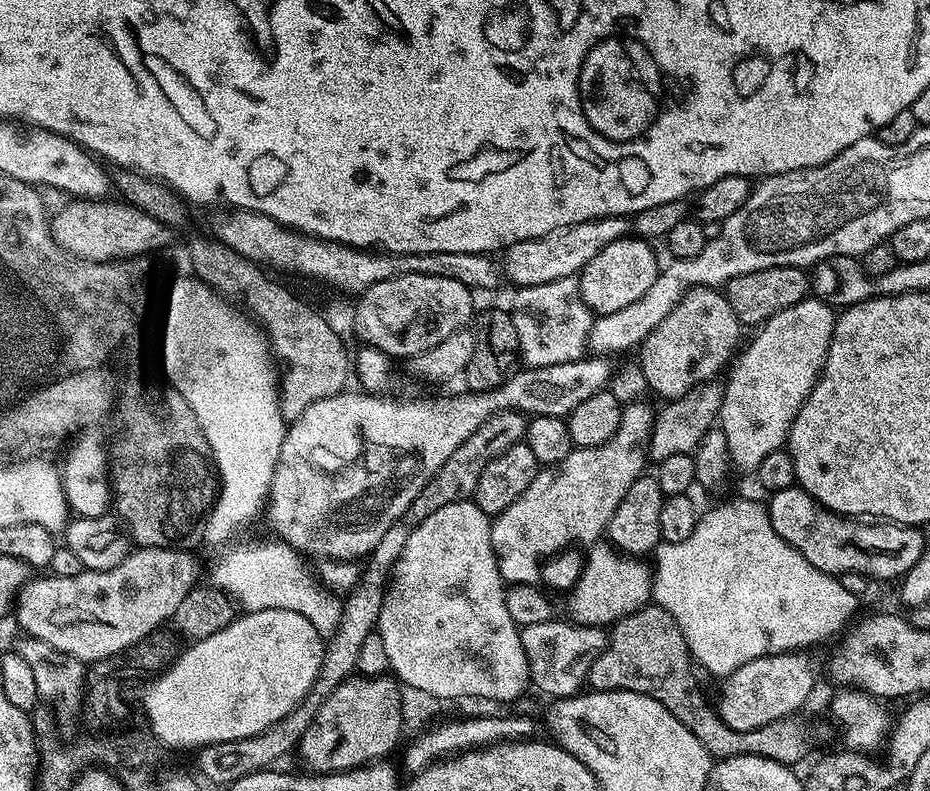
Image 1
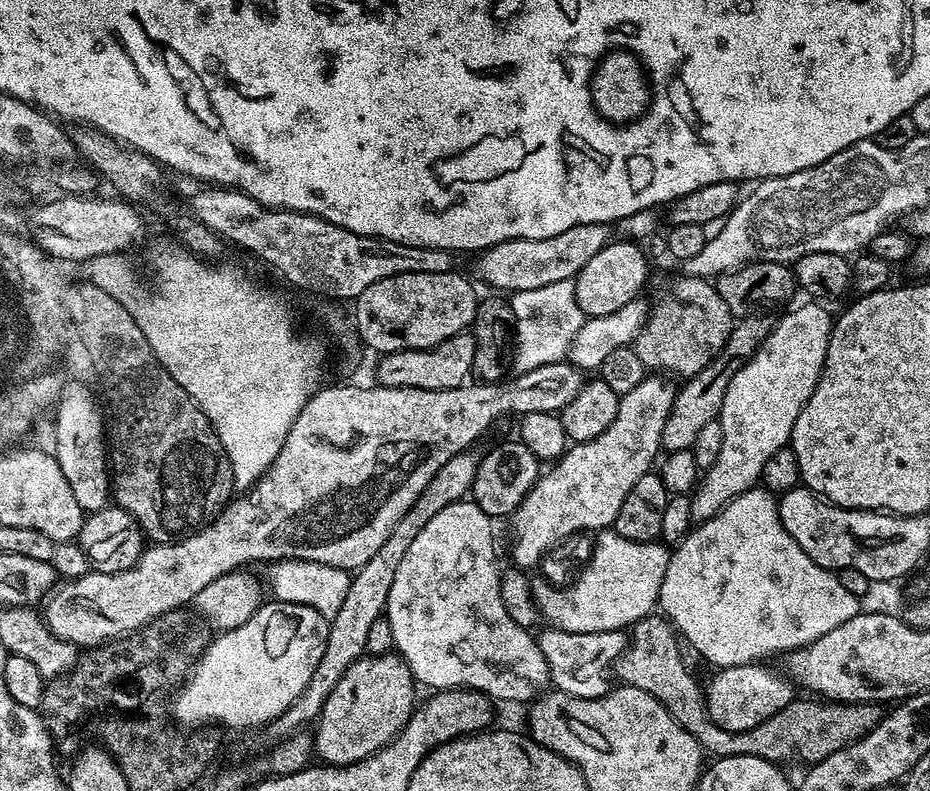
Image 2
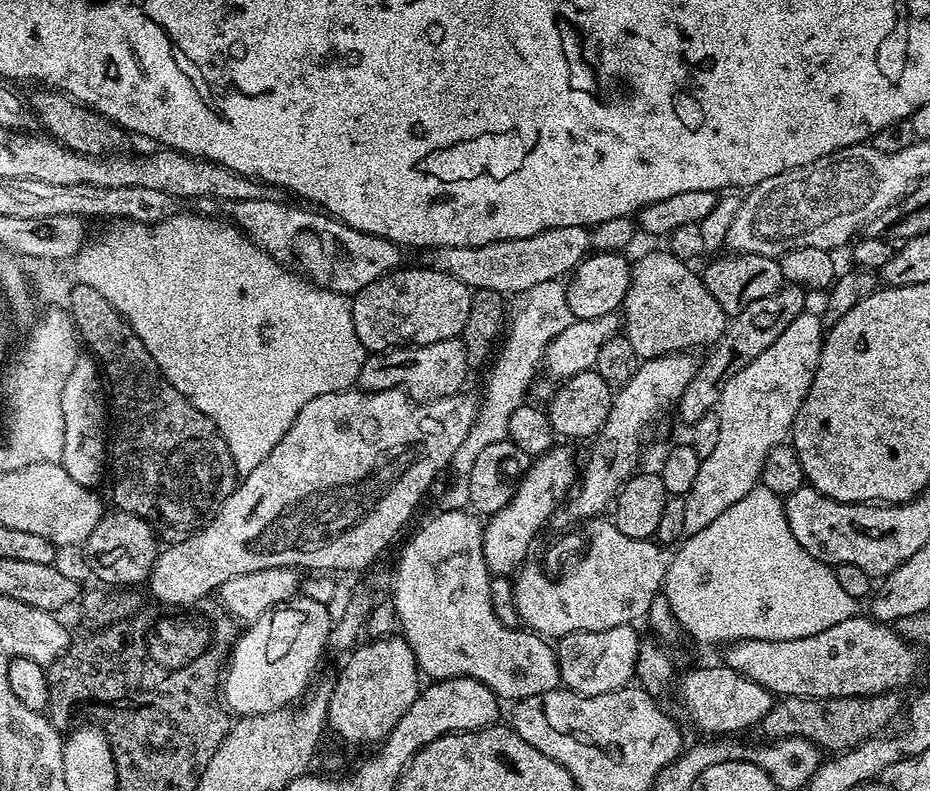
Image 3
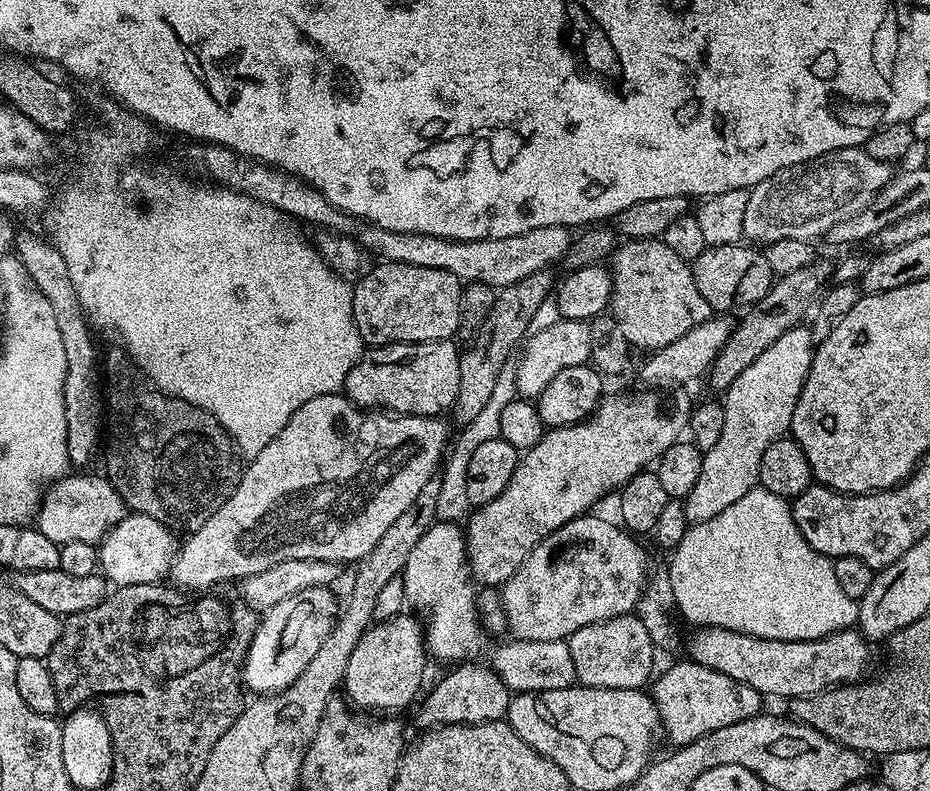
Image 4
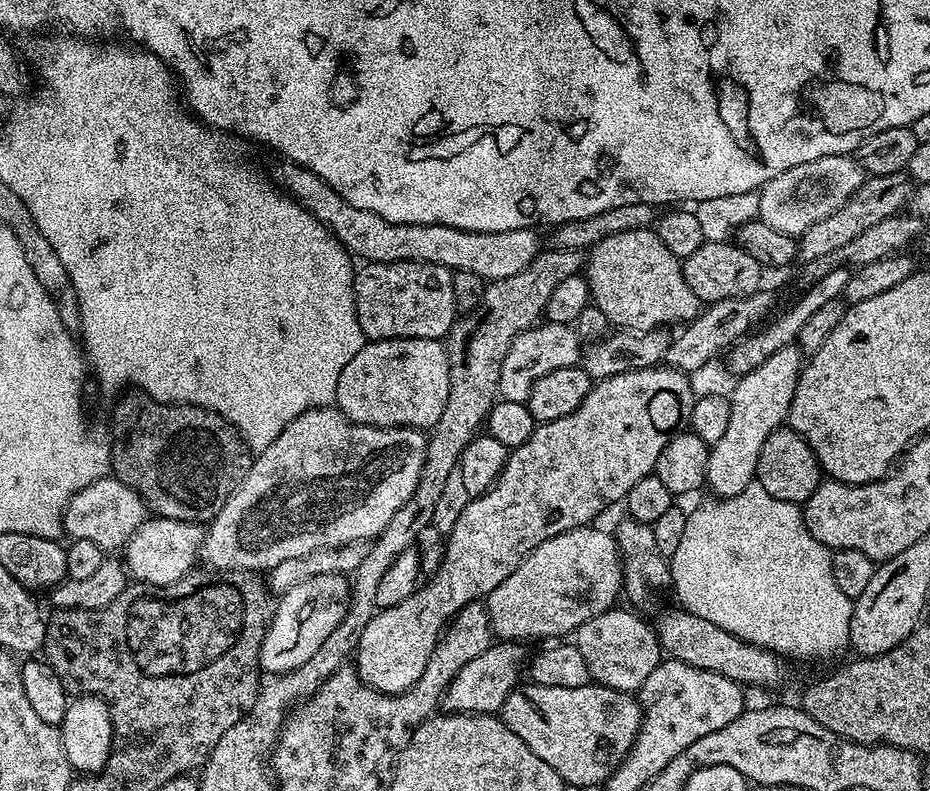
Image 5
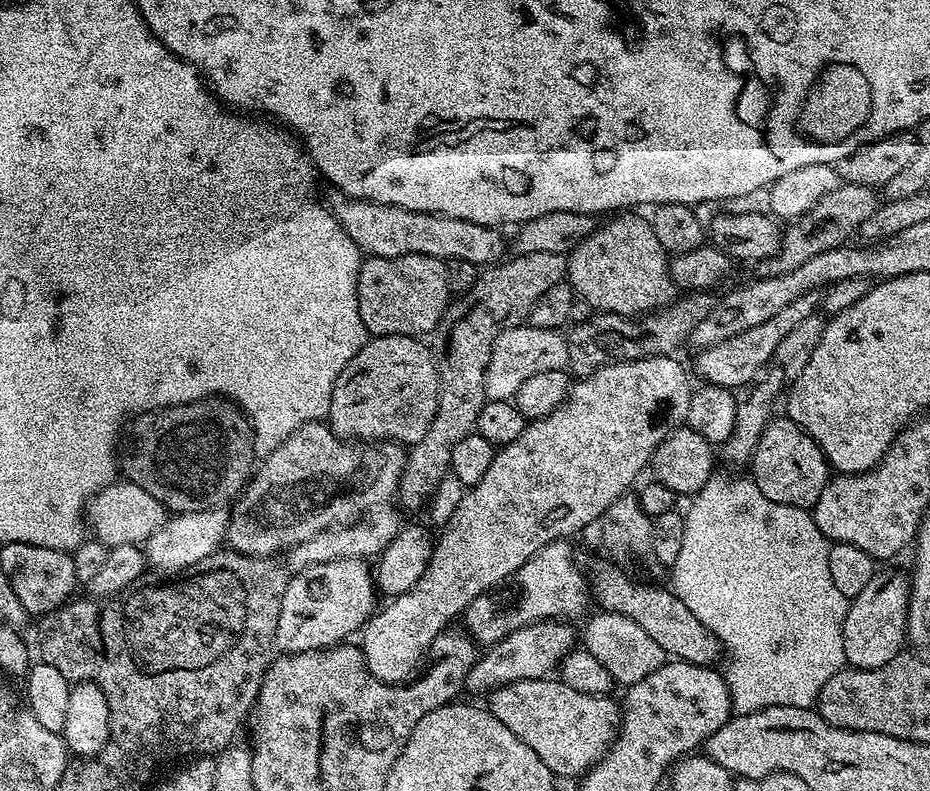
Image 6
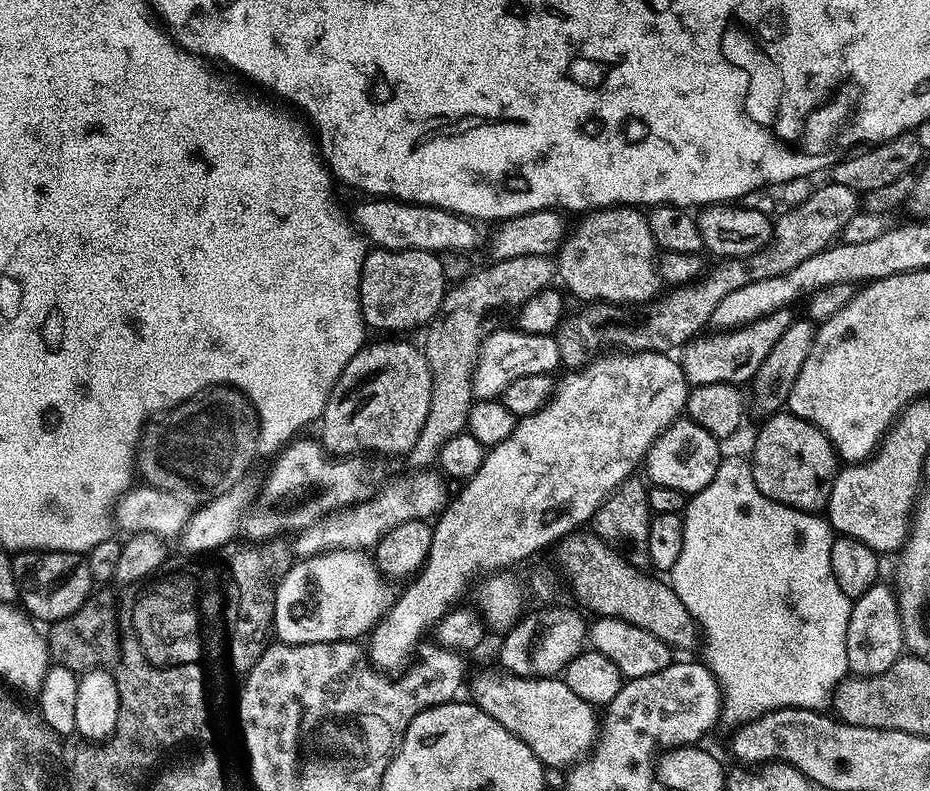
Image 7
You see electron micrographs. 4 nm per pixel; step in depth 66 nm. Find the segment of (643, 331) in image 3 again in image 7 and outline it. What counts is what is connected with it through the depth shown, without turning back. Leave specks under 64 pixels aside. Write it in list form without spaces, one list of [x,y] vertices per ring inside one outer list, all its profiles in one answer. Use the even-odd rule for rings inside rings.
[[[613,206],[597,208],[577,220],[576,229],[565,235],[558,253],[559,283],[561,280],[584,300],[580,302],[639,306],[655,300],[662,281],[656,240],[650,234],[647,215],[636,206]]]

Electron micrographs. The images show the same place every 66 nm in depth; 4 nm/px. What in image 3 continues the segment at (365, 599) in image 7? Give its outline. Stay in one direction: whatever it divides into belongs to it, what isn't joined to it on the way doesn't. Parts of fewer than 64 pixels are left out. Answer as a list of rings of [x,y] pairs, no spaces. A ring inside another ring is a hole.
[[[301,595],[295,602],[285,602],[280,607],[272,608],[266,614],[262,614],[262,618],[251,621],[247,625],[248,632],[239,633],[227,657],[226,671],[222,676],[223,703],[233,713],[240,716],[253,716],[299,701],[309,685],[313,683],[312,671],[319,666],[320,655],[328,648],[328,635],[334,623],[333,613],[330,614],[328,611],[330,611],[329,605]]]

